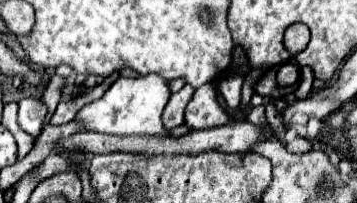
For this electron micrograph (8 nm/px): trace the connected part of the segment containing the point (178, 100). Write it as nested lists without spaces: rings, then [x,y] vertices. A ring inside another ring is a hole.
[[[185,85],[181,91],[171,95],[171,99],[169,99],[169,103],[167,103],[165,111],[163,111],[163,123],[165,123],[167,129],[177,127],[177,125],[181,125],[185,121],[185,107],[191,101],[193,93],[195,93],[195,87]]]

